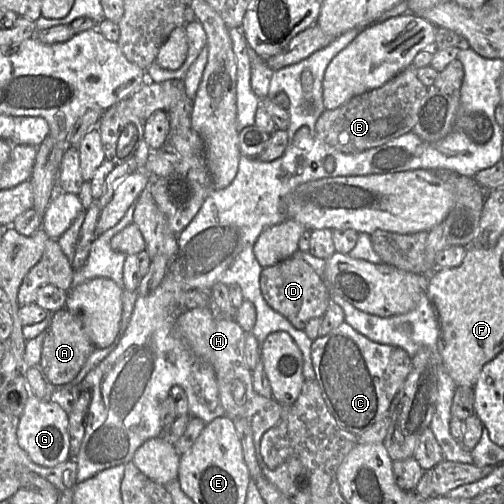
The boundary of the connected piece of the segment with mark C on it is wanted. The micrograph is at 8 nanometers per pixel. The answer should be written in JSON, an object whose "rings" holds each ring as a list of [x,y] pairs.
{"rings":[[[346,322],[313,341],[311,358],[316,381],[329,412],[341,429],[357,437],[388,415],[390,404],[408,377],[412,364],[411,357],[404,349],[374,342]]]}

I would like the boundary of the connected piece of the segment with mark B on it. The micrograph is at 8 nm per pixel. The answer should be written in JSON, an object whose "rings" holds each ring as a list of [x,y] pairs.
{"rings":[[[411,64],[383,86],[354,96],[333,110],[325,110],[316,122],[316,133],[324,143],[345,154],[358,154],[381,146],[410,132],[418,117],[426,87]]]}

